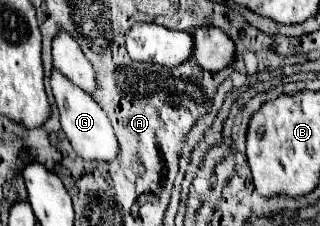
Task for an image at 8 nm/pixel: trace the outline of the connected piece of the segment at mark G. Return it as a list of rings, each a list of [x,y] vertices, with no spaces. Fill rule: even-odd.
[[[53,69],[51,73],[51,89],[59,107],[59,117],[61,117],[61,129],[67,135],[69,143],[73,145],[75,153],[83,159],[91,161],[111,161],[117,155],[117,139],[111,129],[111,123],[105,115],[105,111],[93,101],[89,93],[85,93],[81,87],[73,85],[63,73]]]

